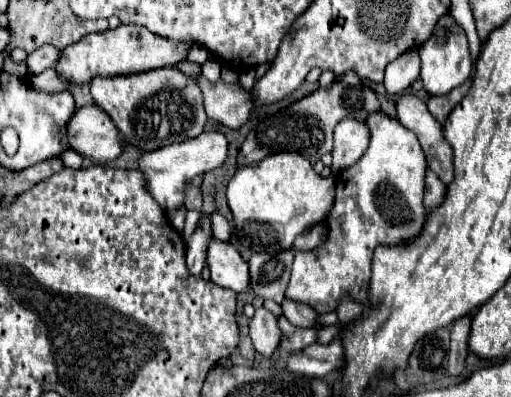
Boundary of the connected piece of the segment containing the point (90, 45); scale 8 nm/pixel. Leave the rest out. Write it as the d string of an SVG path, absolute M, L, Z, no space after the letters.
M120 24L116 30L106 30L104 34L88 34L76 46L68 46L62 50L60 62L56 70L70 82L70 84L86 84L96 76L116 76L116 74L136 74L144 70L176 66L178 62L186 60L190 50L190 42L176 42L170 38L162 38L144 30L134 24Z

